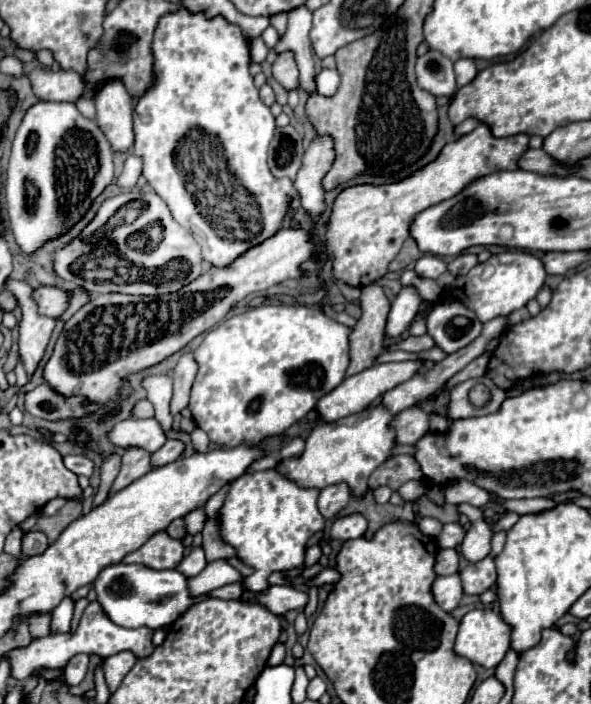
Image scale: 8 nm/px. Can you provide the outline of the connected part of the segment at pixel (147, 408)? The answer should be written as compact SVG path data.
M141 400L135 404L135 410L133 410L133 418L151 418L155 414L153 406L149 400Z

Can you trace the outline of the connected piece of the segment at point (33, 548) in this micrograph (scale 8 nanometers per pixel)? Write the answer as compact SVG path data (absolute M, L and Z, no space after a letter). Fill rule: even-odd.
M27 532L27 534L23 534L21 550L23 550L25 556L41 554L47 546L49 546L49 542L47 542L47 538L45 538L43 532Z

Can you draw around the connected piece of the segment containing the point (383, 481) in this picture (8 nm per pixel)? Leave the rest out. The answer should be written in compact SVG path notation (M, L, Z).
M393 456L385 460L369 478L371 490L375 486L389 486L391 490L397 490L407 480L421 480L423 474L419 474L419 466L413 460L413 456Z

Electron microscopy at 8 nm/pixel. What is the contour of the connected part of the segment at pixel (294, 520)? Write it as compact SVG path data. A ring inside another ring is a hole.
M275 470L243 474L231 484L219 512L221 536L237 550L241 562L255 568L255 574L247 576L243 582L249 590L265 590L271 572L291 570L303 564L307 540L325 526L317 498L317 488L299 488Z

